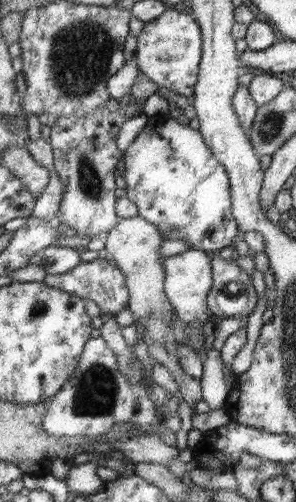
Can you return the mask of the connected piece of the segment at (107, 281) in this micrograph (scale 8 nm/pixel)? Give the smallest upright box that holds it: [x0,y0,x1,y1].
[45,259,129,314]

